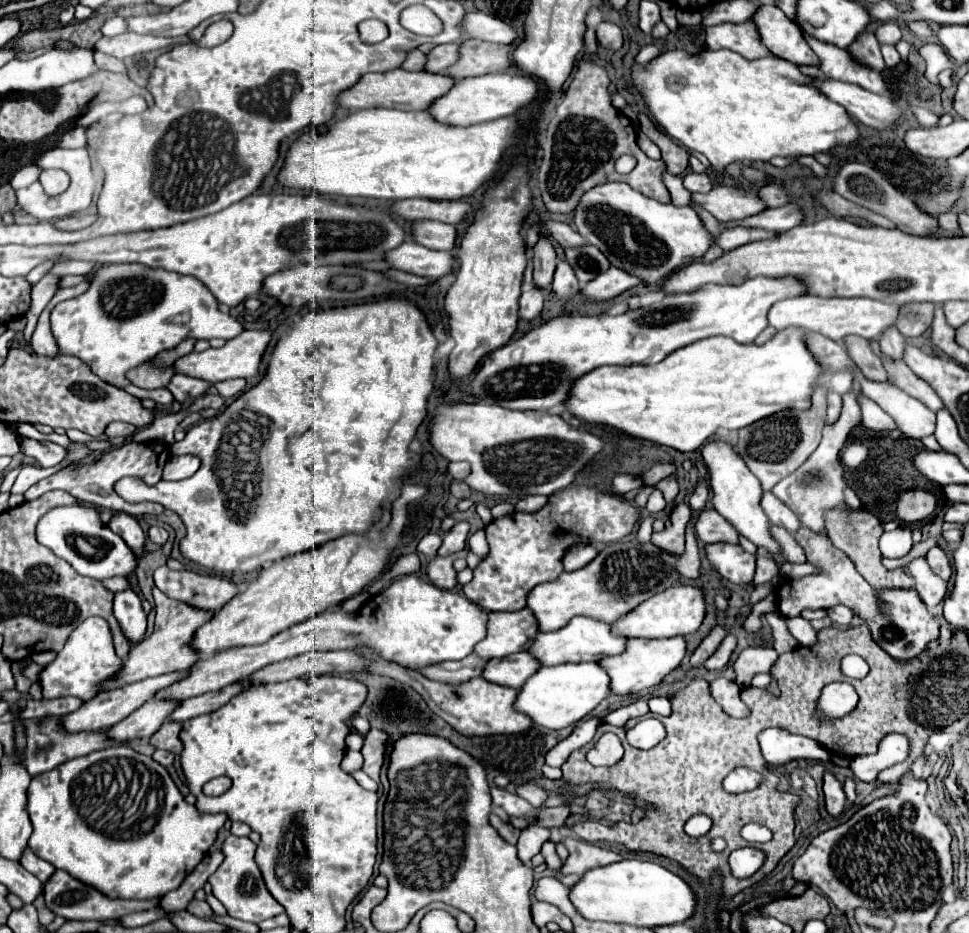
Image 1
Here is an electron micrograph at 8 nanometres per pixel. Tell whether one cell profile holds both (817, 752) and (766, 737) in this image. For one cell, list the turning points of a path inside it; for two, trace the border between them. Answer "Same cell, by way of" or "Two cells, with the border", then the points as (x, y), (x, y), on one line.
Same cell, by way of (809, 751)

